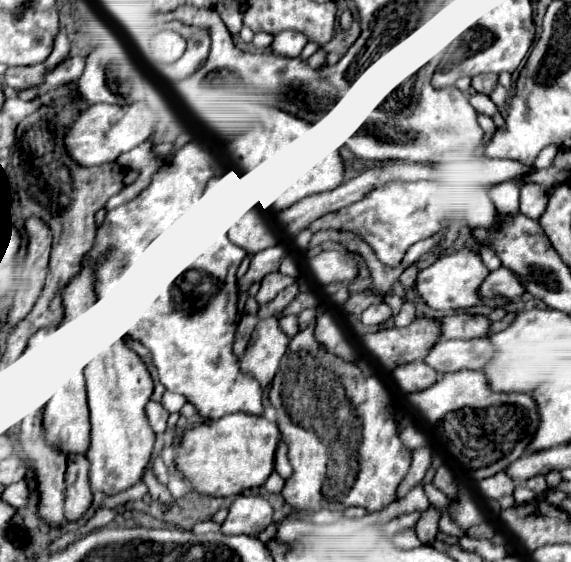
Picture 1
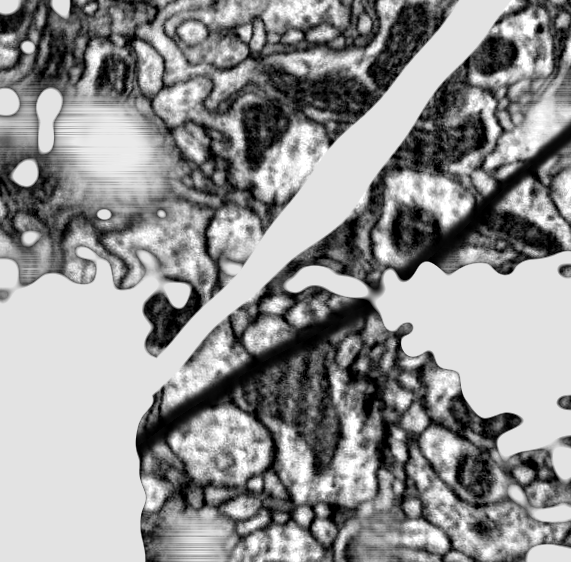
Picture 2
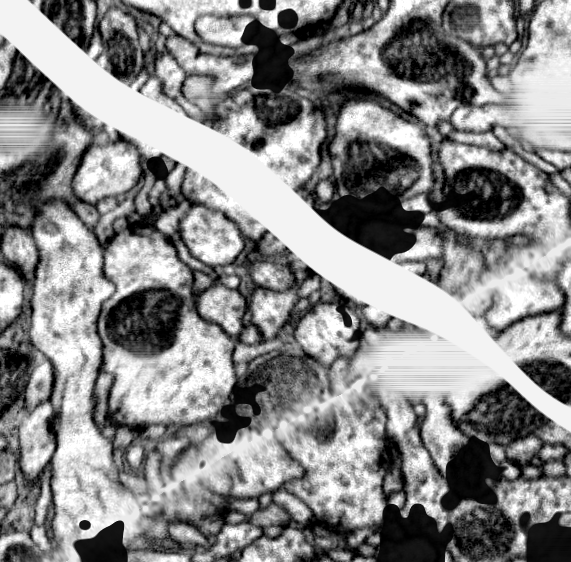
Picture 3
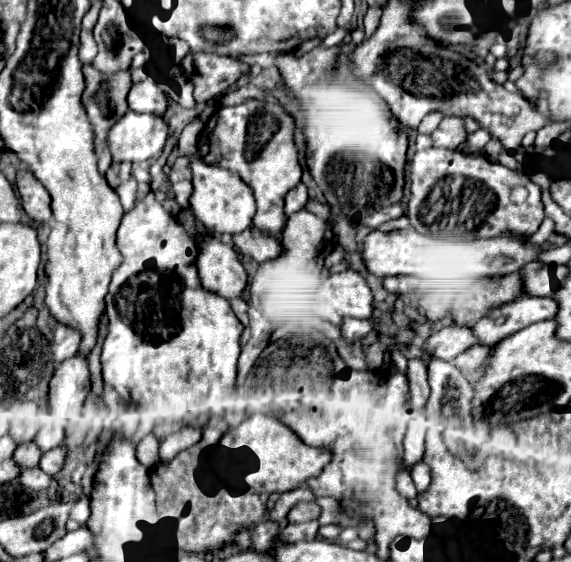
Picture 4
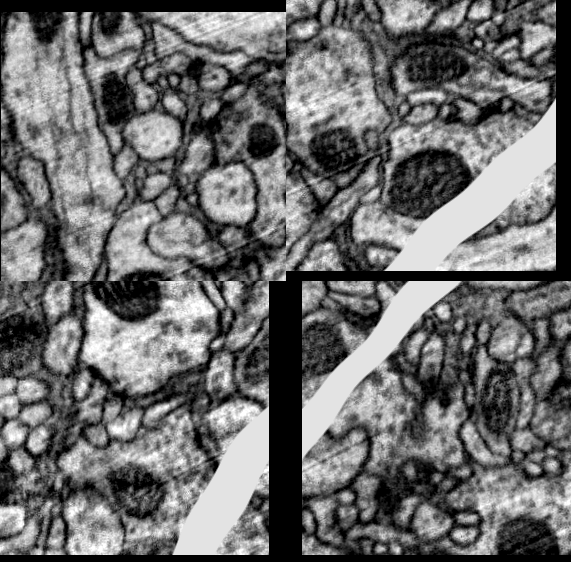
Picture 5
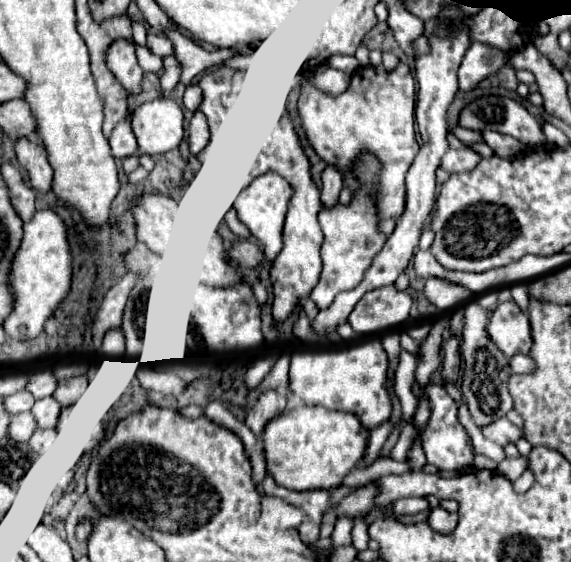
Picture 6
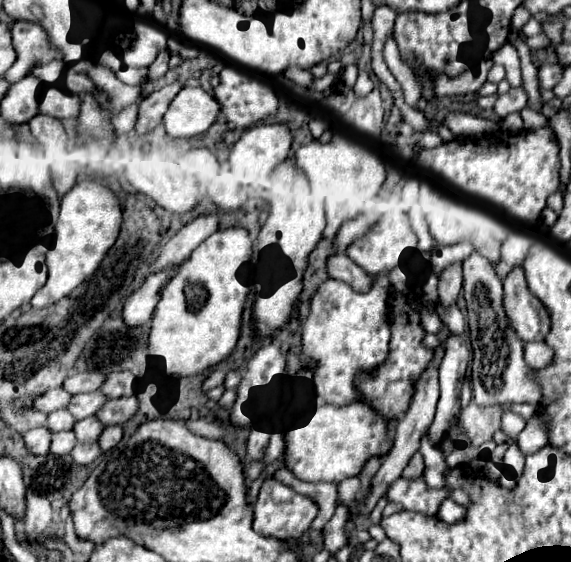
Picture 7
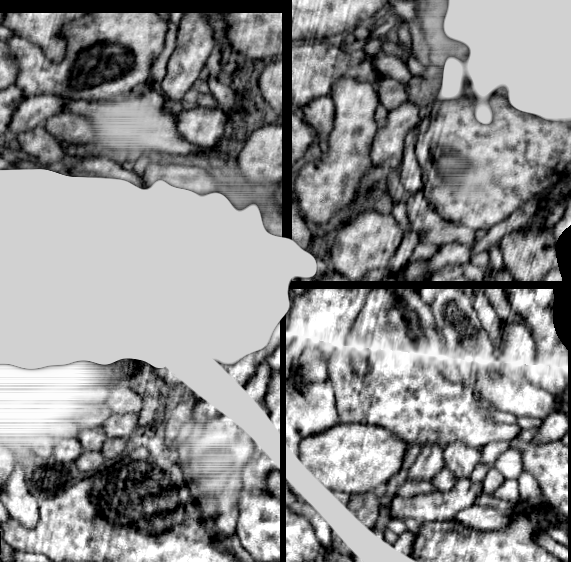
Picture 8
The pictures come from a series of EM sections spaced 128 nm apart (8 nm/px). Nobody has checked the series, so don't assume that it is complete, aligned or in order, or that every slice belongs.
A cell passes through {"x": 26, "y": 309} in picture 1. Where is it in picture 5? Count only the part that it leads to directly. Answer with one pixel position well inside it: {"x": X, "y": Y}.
{"x": 32, "y": 174}

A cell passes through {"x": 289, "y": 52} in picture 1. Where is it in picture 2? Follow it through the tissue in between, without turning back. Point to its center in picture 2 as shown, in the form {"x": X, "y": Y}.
{"x": 324, "y": 34}

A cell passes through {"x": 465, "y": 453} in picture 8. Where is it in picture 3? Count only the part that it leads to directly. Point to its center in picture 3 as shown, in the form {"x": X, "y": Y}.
{"x": 523, "y": 451}

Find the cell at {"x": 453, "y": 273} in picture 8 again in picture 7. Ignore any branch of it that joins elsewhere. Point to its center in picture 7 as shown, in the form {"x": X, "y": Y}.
{"x": 451, "y": 282}

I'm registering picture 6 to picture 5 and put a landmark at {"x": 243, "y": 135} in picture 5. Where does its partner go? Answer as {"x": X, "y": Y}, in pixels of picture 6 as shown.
{"x": 271, "y": 151}

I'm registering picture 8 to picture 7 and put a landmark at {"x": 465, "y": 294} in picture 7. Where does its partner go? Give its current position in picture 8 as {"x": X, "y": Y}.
{"x": 440, "y": 317}

